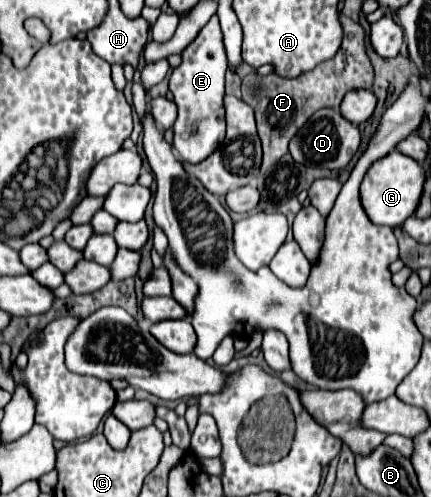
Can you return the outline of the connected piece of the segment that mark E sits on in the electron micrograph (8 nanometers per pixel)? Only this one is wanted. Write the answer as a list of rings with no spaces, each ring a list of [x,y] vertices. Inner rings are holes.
[[[218,17],[206,23],[198,37],[182,51],[182,63],[170,75],[170,91],[178,107],[174,123],[174,149],[188,163],[200,163],[218,149],[224,141],[224,75],[228,69],[228,57],[222,43],[222,31]]]

